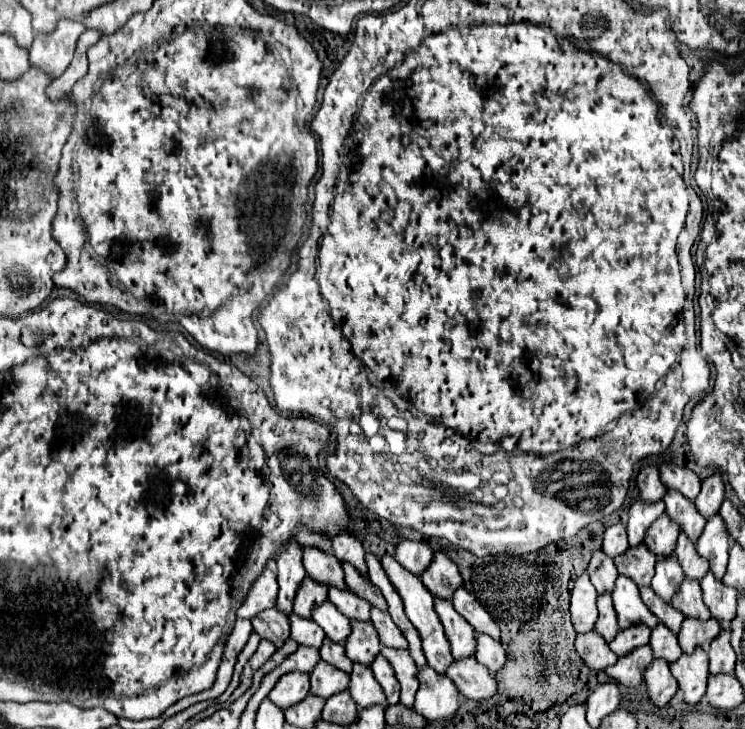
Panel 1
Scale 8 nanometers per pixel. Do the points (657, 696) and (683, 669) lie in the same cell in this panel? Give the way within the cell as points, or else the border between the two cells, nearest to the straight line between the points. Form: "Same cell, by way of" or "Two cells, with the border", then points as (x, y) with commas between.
Two cells, with the border (670, 664), (669, 669), (671, 675), (676, 679), (678, 690)

